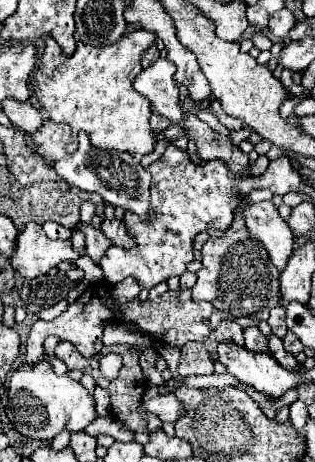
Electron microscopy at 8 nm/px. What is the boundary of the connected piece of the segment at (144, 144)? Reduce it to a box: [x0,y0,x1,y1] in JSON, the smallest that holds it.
[30,28,156,154]

